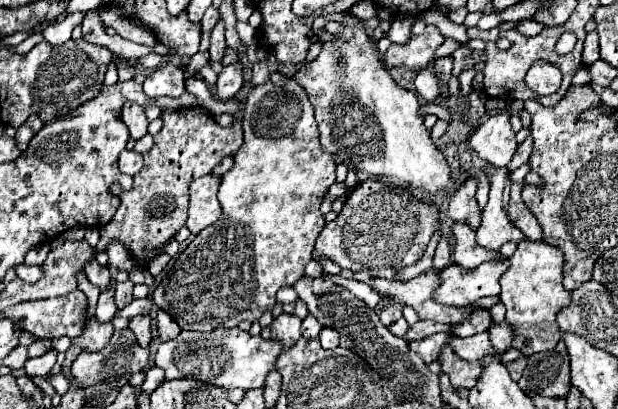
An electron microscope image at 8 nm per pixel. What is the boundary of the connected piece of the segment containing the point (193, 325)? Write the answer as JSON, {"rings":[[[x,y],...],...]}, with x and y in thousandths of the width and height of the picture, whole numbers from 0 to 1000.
{"rings":[[[434,191],[424,210],[411,210],[398,235],[392,303],[392,362],[379,381],[379,406],[359,430],[353,465],[359,528],[304,597],[246,719],[249,743],[269,758],[294,807],[379,802],[392,782],[411,787],[440,758],[447,714],[492,675],[492,655],[505,636],[508,592],[528,548],[518,499],[528,465],[544,445],[544,391],[534,372],[521,367],[505,254],[479,196],[466,191],[460,210],[447,210]]]}

